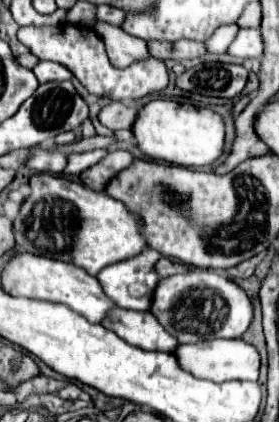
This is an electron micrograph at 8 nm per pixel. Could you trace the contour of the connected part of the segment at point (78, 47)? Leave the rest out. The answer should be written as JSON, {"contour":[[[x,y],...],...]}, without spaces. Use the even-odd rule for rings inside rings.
{"contour":[[[57,25],[57,27],[21,27],[19,29],[19,41],[29,47],[29,51],[37,59],[45,61],[55,61],[67,67],[73,77],[81,81],[81,85],[99,97],[109,97],[113,101],[123,101],[123,99],[139,99],[149,93],[159,93],[167,87],[169,83],[169,71],[161,59],[141,59],[131,63],[127,69],[117,69],[109,63],[103,39],[87,27],[79,25]]]}

